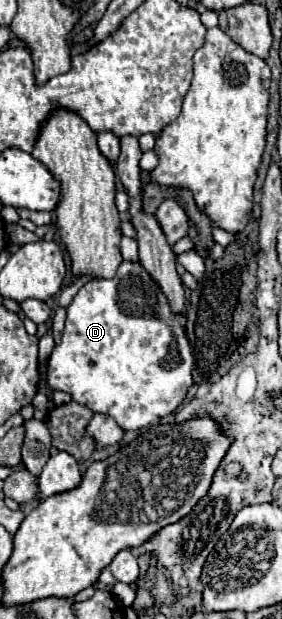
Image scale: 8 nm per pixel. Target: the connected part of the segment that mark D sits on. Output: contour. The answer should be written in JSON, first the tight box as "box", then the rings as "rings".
{"box":[48,260,196,430],"rings":[[[122,260],[122,264],[118,266],[114,278],[94,278],[92,282],[84,284],[78,294],[74,296],[74,300],[70,302],[70,306],[66,308],[66,328],[62,334],[62,342],[54,348],[50,360],[48,360],[48,386],[52,390],[62,390],[72,394],[72,398],[84,406],[88,406],[92,412],[102,412],[108,414],[112,418],[116,418],[116,422],[124,428],[124,430],[142,430],[142,428],[150,428],[160,424],[160,420],[168,414],[172,414],[186,398],[190,386],[192,386],[192,370],[194,370],[196,358],[194,358],[194,350],[190,346],[190,340],[186,336],[186,316],[178,314],[172,310],[168,298],[164,296],[164,292],[160,290],[160,286],[154,282],[154,278],[146,272],[146,268],[140,262],[132,262],[132,260]]]}

